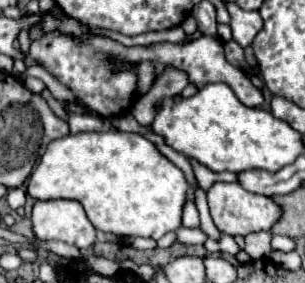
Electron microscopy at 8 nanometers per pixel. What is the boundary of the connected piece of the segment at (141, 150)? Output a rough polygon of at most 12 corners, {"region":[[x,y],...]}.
{"region":[[127,132],[53,140],[27,192],[97,230],[181,228],[185,176]]}

